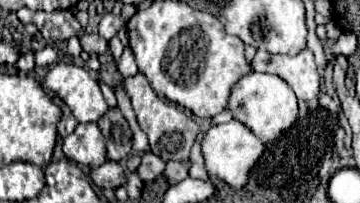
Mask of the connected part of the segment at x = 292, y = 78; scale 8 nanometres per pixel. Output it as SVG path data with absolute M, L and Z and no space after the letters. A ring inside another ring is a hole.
M257 49L255 57L251 61L251 67L255 71L261 71L261 73L279 75L283 81L289 83L289 87L295 91L298 100L299 118L305 117L306 113L319 107L318 100L321 91L321 75L317 73L317 65L315 65L315 59L313 59L311 49L303 49L295 57L291 57L291 55L273 55L273 53L267 53L265 49Z

